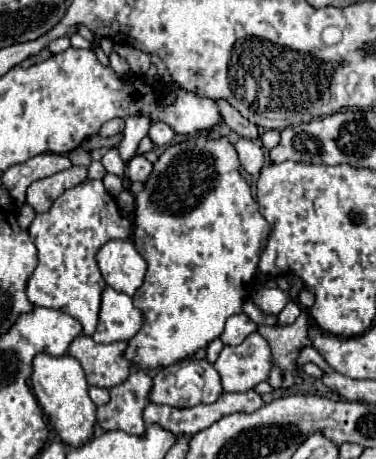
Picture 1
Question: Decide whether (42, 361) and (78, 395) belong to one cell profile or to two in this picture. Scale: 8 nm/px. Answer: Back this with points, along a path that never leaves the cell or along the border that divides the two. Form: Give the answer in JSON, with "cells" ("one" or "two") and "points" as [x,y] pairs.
{"cells":"one","points":[[73,372]]}

